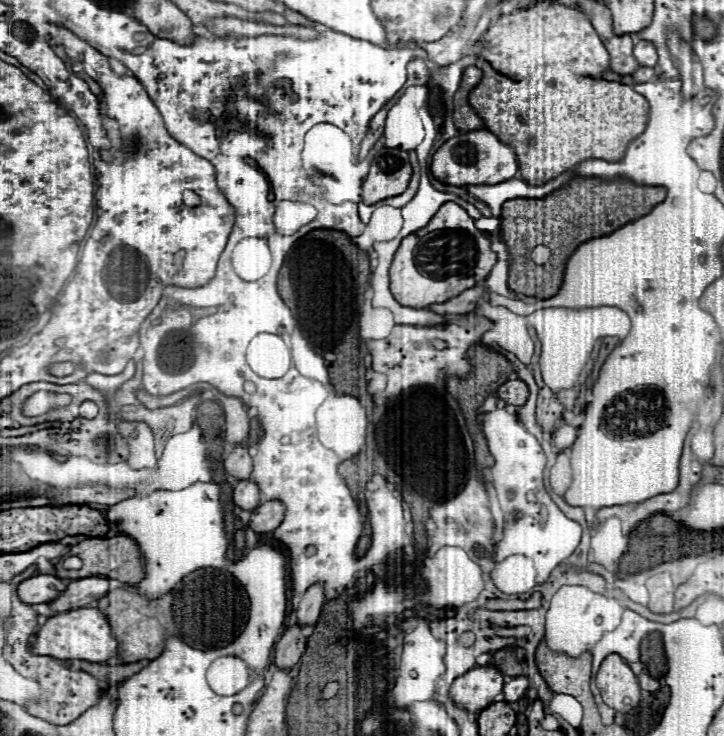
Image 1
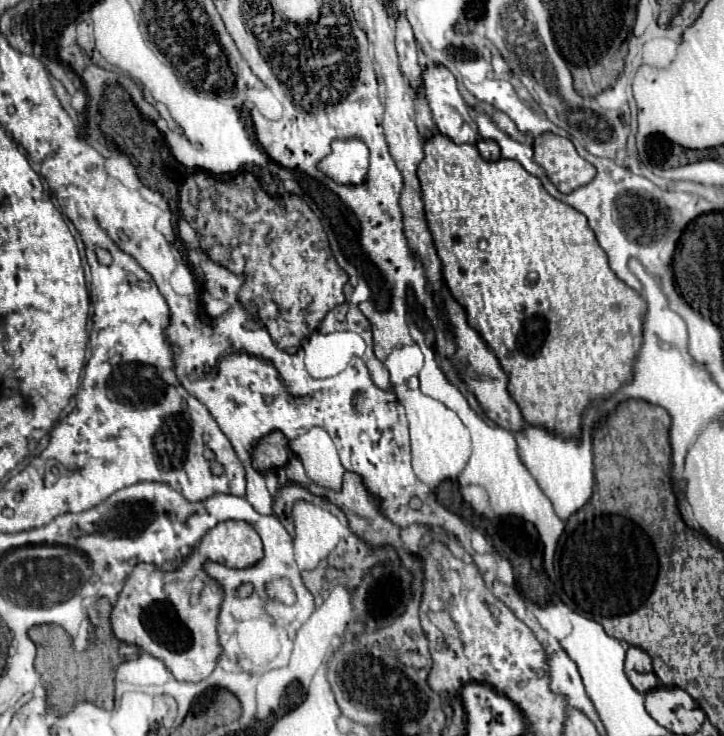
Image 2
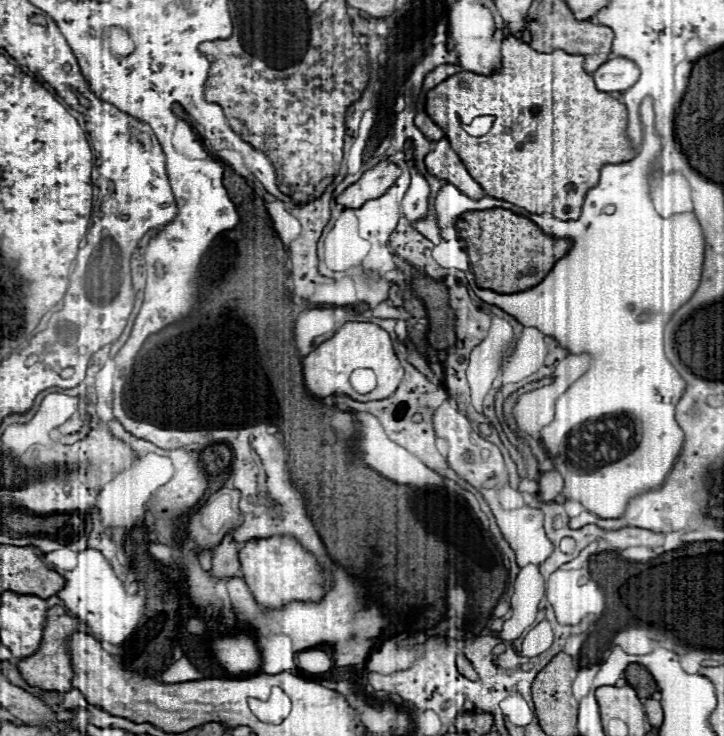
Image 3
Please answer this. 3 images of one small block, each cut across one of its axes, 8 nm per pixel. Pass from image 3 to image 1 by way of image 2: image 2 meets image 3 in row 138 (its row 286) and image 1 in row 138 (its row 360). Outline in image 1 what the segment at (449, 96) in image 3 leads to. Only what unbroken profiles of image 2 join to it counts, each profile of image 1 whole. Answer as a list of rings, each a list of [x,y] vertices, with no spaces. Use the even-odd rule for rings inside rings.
[[[490,64],[484,68],[482,82],[470,92],[472,108],[482,116],[486,130],[496,134],[504,144],[512,146],[518,158],[518,170],[530,184],[544,184],[554,176],[572,170],[586,158],[622,160],[626,144],[646,130],[648,102],[642,94],[634,92],[632,86],[608,80],[594,80],[588,76],[576,76],[572,72],[550,72],[536,84],[506,80],[506,76],[494,72]]]

